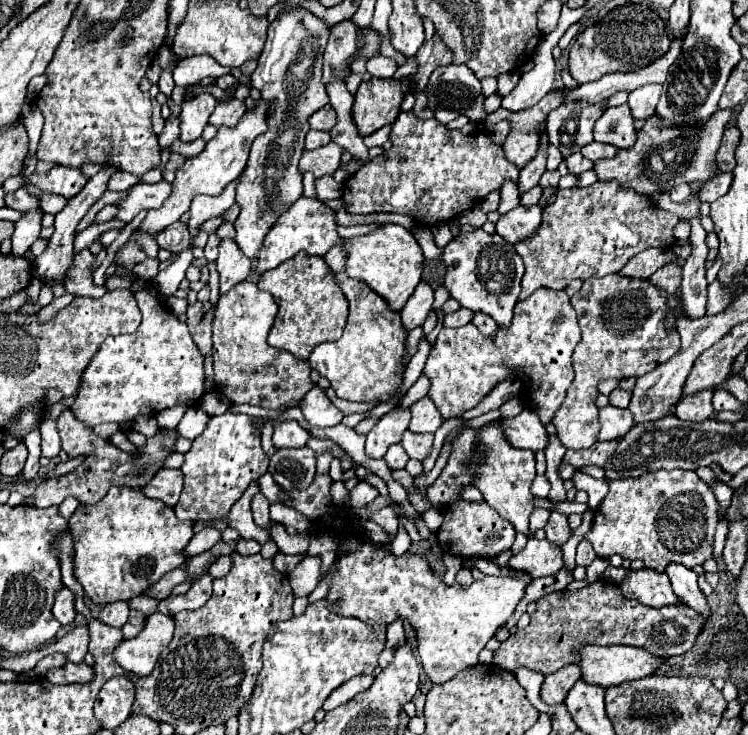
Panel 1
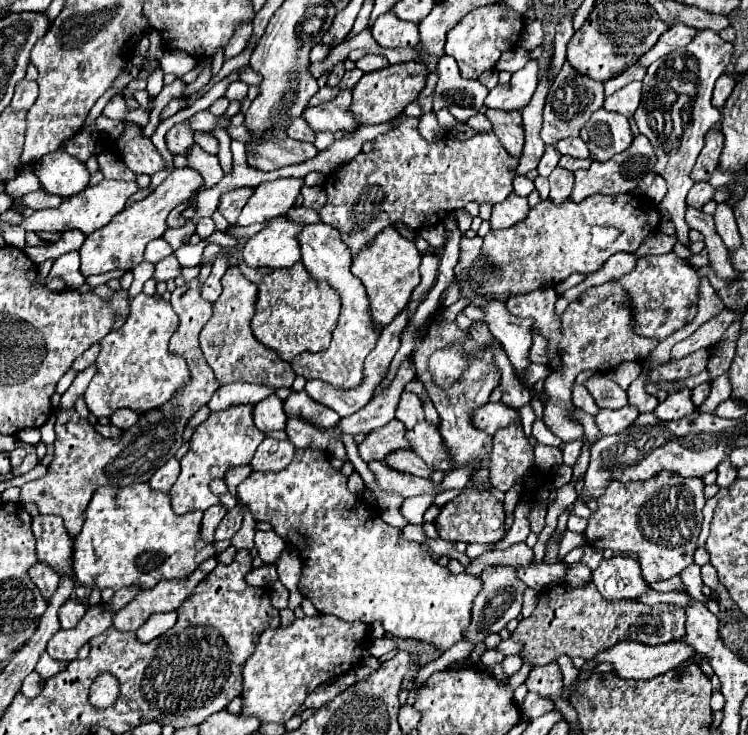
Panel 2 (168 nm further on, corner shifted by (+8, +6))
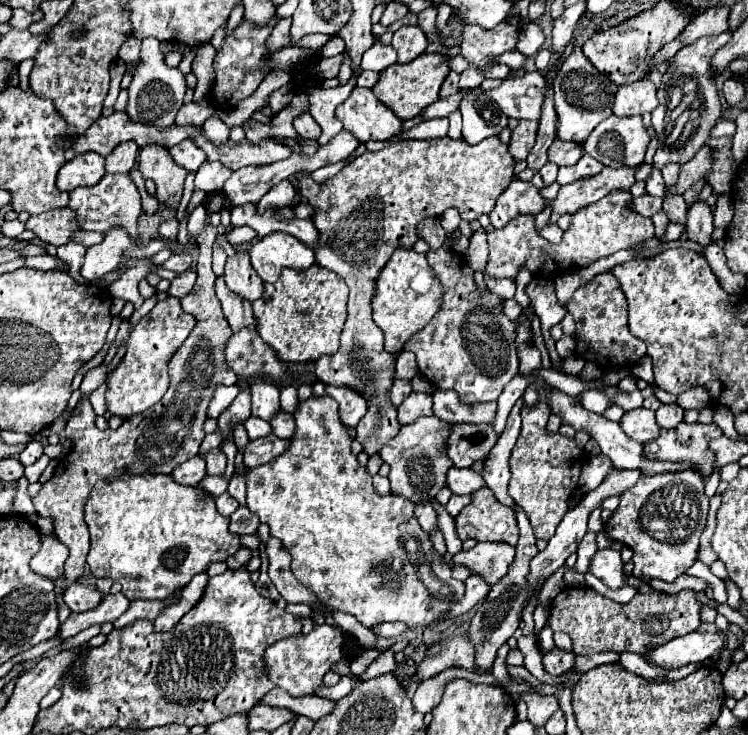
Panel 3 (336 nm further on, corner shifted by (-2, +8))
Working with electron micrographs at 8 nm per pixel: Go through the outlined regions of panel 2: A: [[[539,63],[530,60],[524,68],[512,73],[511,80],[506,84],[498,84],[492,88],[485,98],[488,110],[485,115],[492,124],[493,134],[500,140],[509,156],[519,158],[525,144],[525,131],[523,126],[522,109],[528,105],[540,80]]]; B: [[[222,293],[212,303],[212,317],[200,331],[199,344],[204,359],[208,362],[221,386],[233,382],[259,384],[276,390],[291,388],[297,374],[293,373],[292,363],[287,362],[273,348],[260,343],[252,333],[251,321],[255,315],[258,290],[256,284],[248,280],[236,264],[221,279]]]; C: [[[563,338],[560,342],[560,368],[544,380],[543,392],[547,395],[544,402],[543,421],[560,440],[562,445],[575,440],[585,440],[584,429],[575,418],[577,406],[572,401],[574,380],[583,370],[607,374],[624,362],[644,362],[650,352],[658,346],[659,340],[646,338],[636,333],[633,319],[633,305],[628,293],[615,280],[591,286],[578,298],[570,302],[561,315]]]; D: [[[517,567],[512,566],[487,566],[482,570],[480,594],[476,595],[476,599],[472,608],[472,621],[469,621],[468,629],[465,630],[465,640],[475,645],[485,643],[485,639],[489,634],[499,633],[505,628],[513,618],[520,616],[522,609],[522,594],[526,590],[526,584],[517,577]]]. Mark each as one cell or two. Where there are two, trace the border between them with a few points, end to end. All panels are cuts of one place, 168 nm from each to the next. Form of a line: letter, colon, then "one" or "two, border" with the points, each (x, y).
A: two, border (488, 109), (505, 109), (521, 109)
B: one
C: one
D: one

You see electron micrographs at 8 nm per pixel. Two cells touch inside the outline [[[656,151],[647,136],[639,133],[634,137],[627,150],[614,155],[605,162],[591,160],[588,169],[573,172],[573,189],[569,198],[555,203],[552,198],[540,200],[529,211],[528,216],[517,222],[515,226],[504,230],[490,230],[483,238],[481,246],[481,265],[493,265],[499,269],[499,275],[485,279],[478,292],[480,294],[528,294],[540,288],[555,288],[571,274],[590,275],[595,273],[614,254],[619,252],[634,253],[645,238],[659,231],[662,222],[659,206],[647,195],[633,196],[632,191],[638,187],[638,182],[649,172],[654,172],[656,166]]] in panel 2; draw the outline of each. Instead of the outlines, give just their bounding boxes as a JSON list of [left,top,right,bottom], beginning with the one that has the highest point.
[[570,133,656,202],[478,194,661,296]]

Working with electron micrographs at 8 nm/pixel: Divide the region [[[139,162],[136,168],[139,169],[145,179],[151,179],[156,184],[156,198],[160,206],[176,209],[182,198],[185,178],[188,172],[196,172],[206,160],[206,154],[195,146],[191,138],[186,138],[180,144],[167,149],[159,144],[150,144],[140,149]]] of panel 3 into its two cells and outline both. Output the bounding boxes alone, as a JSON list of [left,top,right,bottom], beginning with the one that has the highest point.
[[168,138,206,172],[136,144,188,209]]

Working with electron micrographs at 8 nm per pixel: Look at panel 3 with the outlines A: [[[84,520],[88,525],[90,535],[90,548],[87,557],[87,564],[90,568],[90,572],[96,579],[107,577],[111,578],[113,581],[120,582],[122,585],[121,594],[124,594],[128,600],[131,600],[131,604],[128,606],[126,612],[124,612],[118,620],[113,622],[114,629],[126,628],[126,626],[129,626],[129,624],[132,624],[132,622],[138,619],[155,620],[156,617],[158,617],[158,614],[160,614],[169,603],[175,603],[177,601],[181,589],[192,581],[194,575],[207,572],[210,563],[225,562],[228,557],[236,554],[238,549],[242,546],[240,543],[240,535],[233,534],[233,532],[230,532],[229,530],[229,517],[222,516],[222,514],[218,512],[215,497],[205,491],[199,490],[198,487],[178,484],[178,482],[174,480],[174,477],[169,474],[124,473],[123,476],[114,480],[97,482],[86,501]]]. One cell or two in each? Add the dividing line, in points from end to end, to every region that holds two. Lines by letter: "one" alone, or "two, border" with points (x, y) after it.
A: two, border (180, 589), (170, 597), (162, 600), (137, 598), (131, 601)

